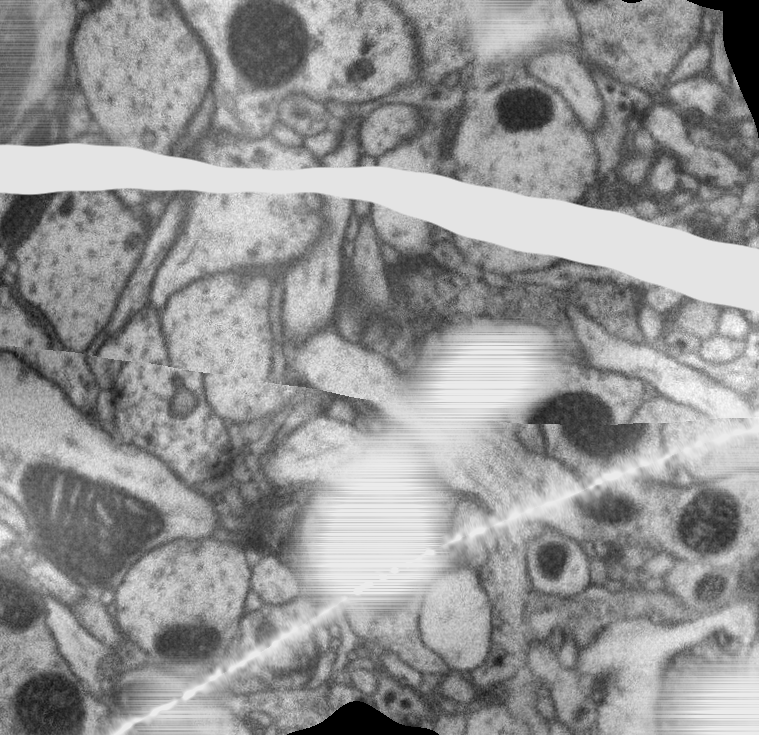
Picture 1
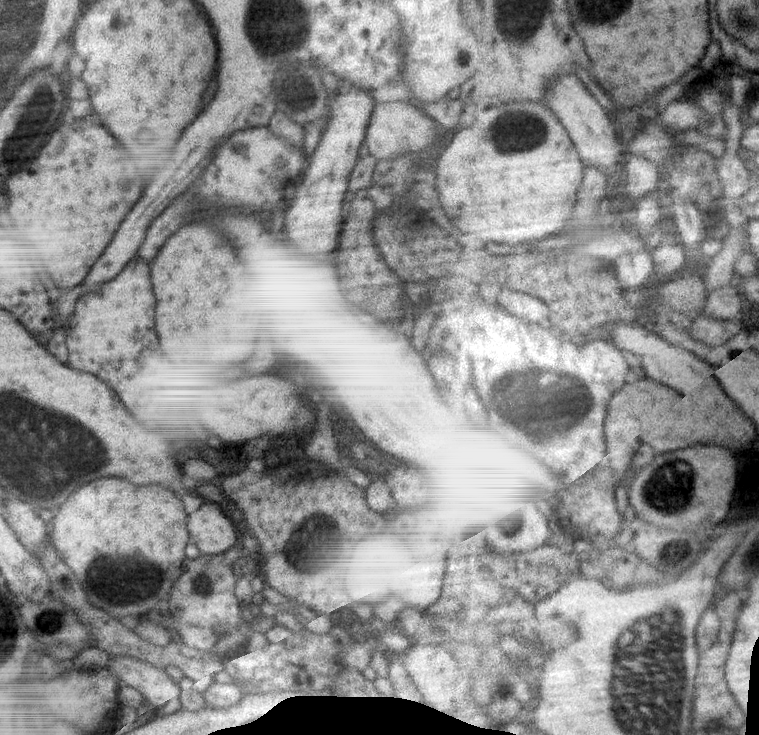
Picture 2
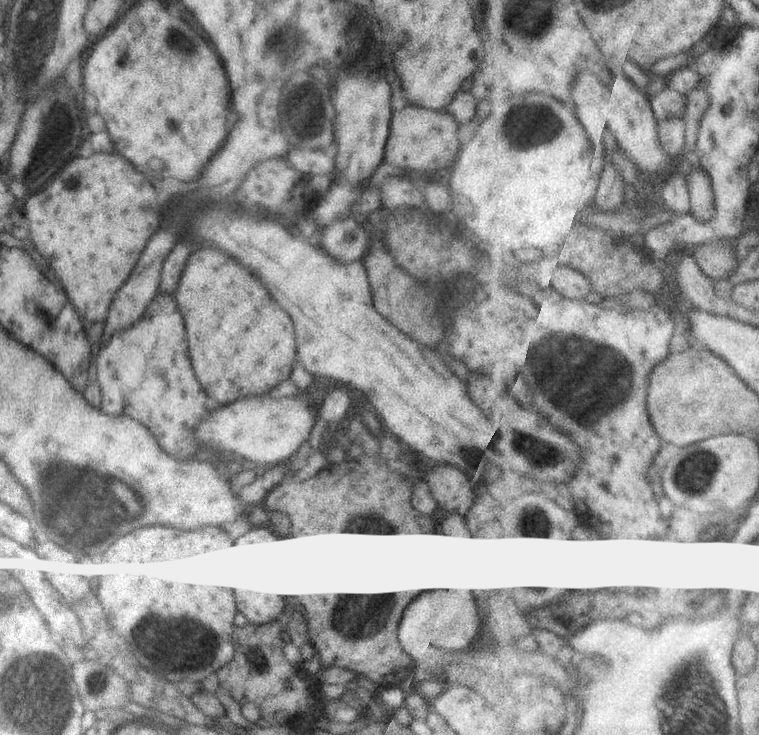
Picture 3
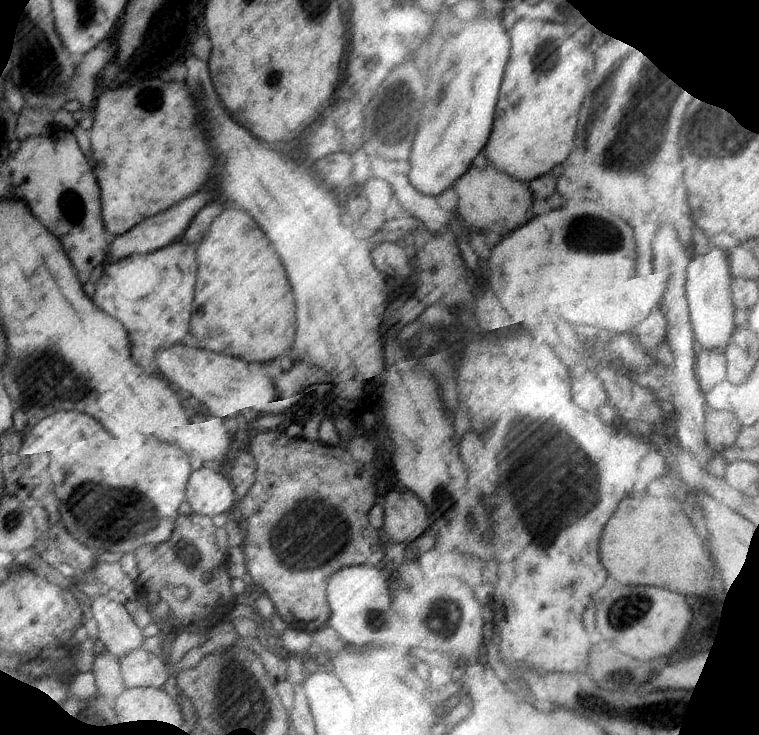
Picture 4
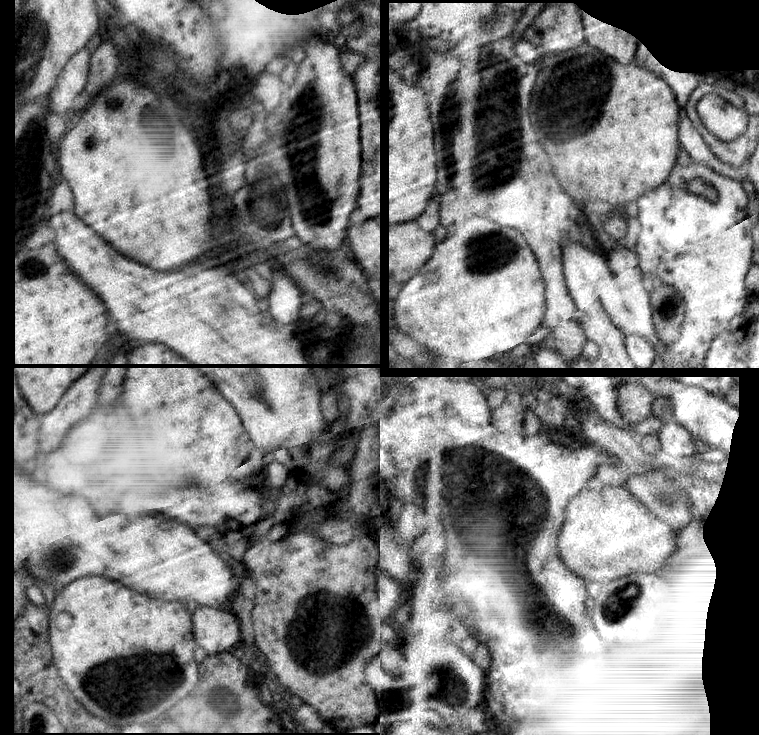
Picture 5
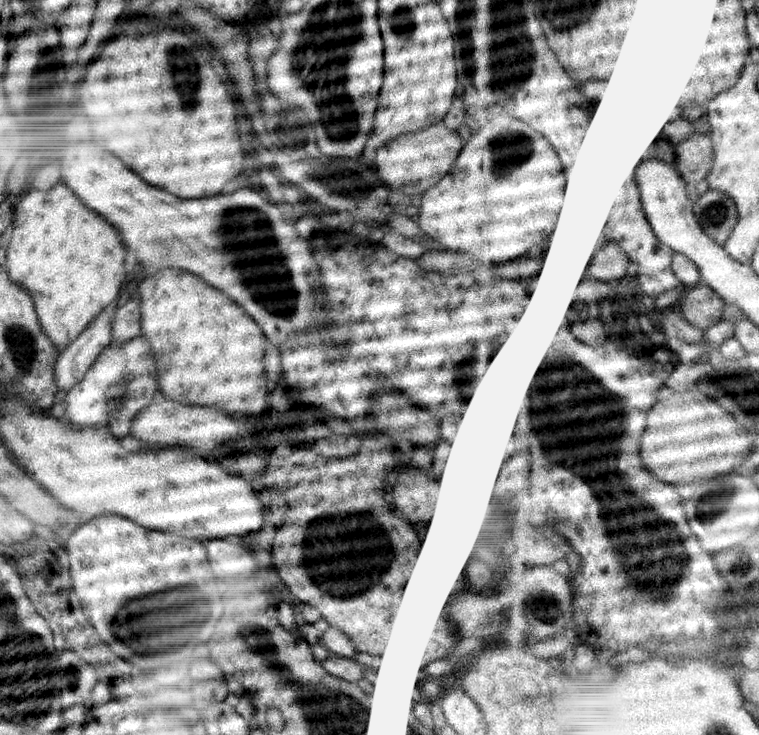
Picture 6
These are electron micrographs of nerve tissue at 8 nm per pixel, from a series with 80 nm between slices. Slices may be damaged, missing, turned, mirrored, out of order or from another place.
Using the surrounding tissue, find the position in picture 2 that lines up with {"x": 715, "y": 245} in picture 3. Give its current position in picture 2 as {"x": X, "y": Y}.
{"x": 677, "y": 284}

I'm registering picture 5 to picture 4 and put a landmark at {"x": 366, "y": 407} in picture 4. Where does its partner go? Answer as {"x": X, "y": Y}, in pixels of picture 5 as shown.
{"x": 336, "y": 491}

